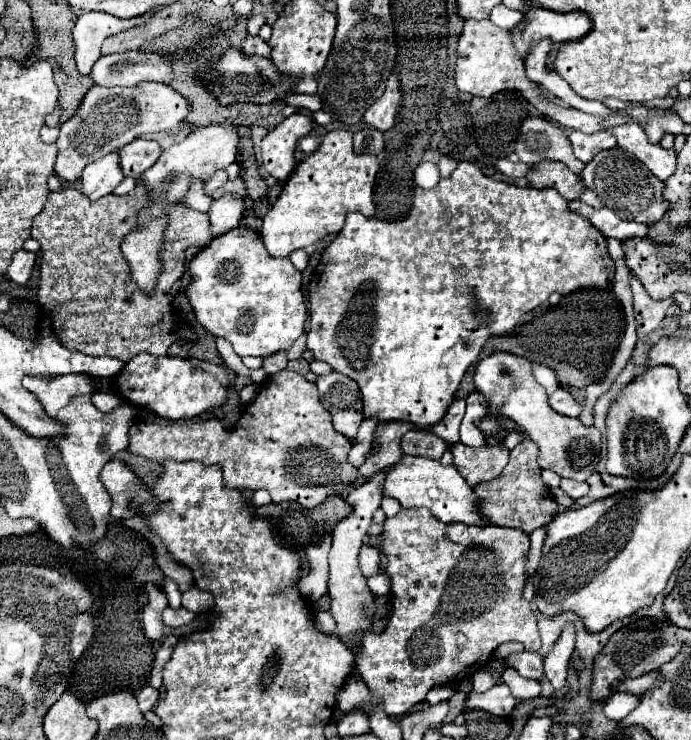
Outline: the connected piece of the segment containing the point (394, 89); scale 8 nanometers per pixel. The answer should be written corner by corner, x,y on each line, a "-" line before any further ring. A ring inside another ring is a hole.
391,74
389,80
387,80
387,88
385,88
385,94
373,102
363,120
367,126
371,128
377,128
377,130
389,130
395,122
397,122
397,112
399,112
399,106
401,106
401,92
399,92
399,82
397,78

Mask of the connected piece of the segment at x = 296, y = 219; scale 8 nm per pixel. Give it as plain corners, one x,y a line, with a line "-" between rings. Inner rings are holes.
351,130
327,132
321,146
297,164
283,192
263,216
261,236
267,252
275,258
287,258
293,250
307,248
327,234
339,234
349,212
361,212
367,218
375,216
373,184
377,170
377,156
355,154

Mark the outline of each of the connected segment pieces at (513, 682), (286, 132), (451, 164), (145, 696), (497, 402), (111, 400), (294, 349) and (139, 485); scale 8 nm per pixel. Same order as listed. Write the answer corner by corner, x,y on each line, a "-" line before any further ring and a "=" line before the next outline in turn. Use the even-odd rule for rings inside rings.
507,668
503,672
503,682
511,688
517,700
531,700
531,698
537,698
541,692
541,686
537,680
523,678
515,668
=
293,114
275,126
261,142
261,156
265,170
275,180
285,180
295,168
295,146
297,140
307,136
313,128
310,117
=
443,156
439,163
439,171
442,178
446,178
451,175
451,173
455,170
455,168
458,165
458,161
449,157
449,156
=
145,686
139,694
137,694
137,702
139,702
139,710
145,714
145,712
149,712
149,710
153,710
155,708
155,704
157,704
157,700
159,700
159,692
157,690
153,690
153,688
149,688
149,686
=
495,352
491,356
485,356
477,370
475,370
475,388
477,392
481,392
491,408
501,408
501,414
511,418
513,422
519,424
519,428
539,446
539,466
541,468
549,468
553,472
557,472
561,478
571,478
571,480
579,480
585,482
597,468
599,456
601,456
601,434
595,426
583,426
579,418
569,418
569,416
561,416
557,412
553,412
547,404
547,392
541,384
537,384
537,380
531,374
531,362
527,358
509,354
509,352
=
95,392
91,396
91,402
95,408
99,408
101,412
111,412
117,404
121,404
121,398
111,394
111,392
=
301,334
301,336
291,344
291,348
287,350
287,358
289,358
289,360
297,360
297,358
301,358
303,350
305,350
305,334
=
111,460
101,470
101,484
111,496
111,514
115,518
129,518
135,516
133,508
129,506
131,500
151,500
149,492
145,490
143,480
139,480
123,462

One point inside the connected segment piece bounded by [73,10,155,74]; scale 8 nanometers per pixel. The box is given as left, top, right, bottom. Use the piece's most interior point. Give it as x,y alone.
92,28

